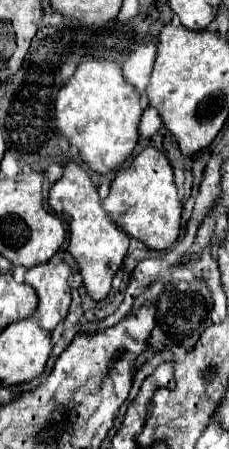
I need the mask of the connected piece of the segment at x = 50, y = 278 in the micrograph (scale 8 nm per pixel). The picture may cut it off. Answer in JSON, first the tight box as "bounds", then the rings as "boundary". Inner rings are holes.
{"bounds":[26,262,70,332],"boundary":[[[46,262],[34,266],[26,272],[26,284],[32,286],[38,294],[36,320],[40,328],[52,332],[60,320],[66,318],[70,306],[70,266],[60,262]]]}

